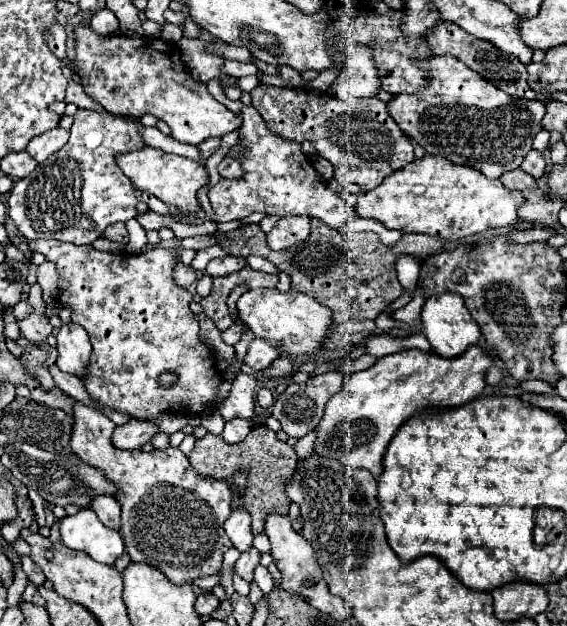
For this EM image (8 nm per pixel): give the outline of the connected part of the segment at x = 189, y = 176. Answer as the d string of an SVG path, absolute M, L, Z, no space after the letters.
M145 146L141 152L129 152L129 156L117 156L117 164L123 170L123 174L135 184L137 190L151 192L167 206L175 206L177 210L187 214L195 214L201 210L197 192L209 182L209 176L203 164L177 154L165 154L151 146Z

